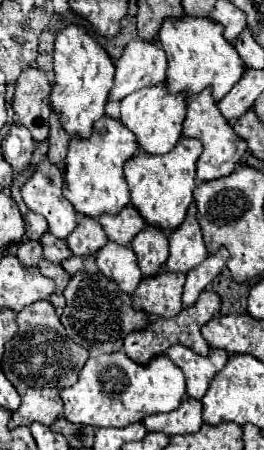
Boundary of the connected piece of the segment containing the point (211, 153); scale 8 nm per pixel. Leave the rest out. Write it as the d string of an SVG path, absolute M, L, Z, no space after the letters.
M204 88L202 94L198 92L188 100L188 114L184 120L182 134L200 138L204 144L204 152L196 162L196 176L202 182L216 180L216 178L230 174L238 166L242 154L246 152L246 144L242 144L242 140L238 140L238 136L234 136L234 128L230 126L230 122L224 120L222 112L218 112L218 106L216 106L216 100L214 100L210 88Z

